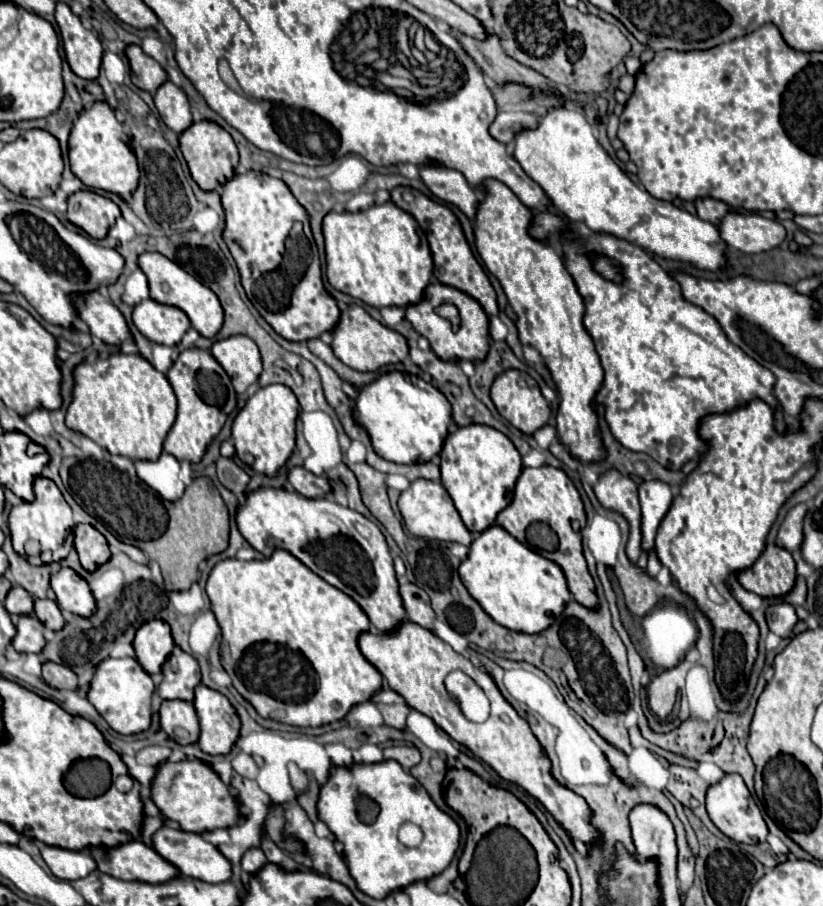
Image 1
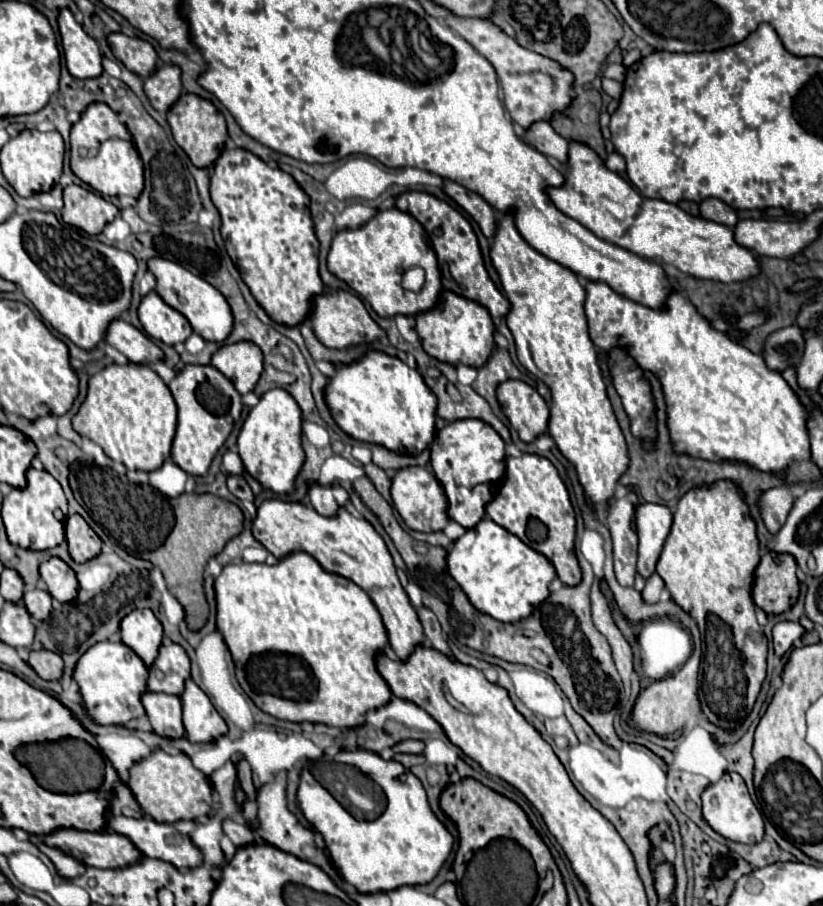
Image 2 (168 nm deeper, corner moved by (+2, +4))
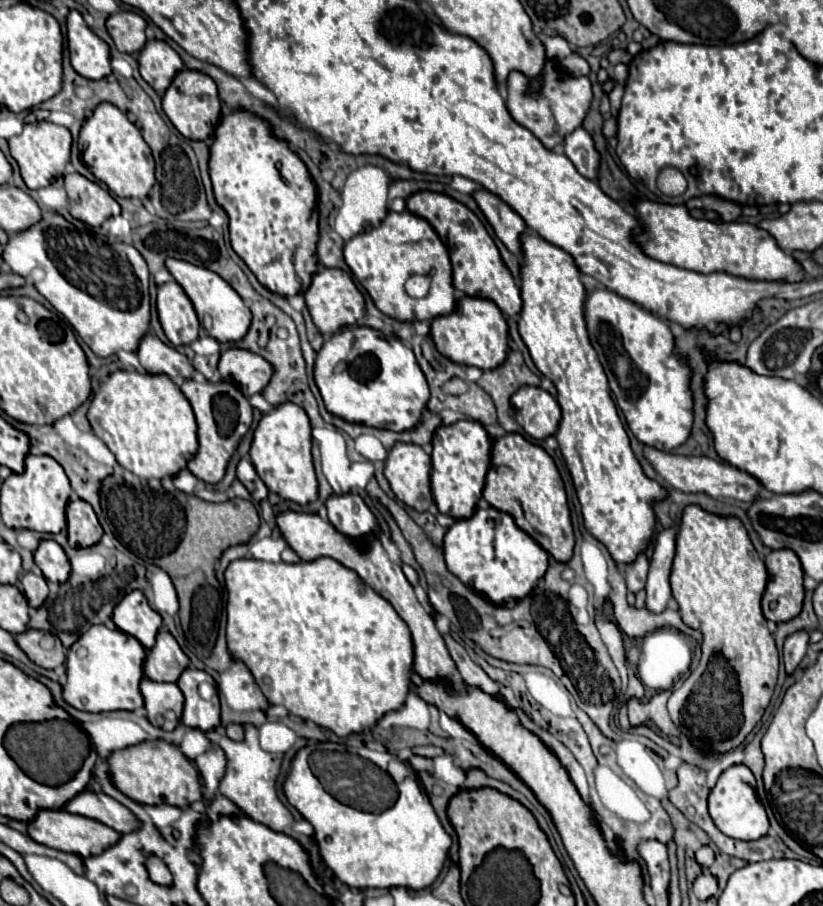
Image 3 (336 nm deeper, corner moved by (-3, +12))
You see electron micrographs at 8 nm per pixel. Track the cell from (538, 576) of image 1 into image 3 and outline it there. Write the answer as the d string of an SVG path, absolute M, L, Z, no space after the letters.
M477 506L471 518L453 522L443 538L447 568L471 590L497 606L515 606L545 574L549 554L527 536L507 512Z

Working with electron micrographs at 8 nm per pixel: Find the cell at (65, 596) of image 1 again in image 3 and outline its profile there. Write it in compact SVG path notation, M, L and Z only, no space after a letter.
M41 540L35 550L35 564L41 568L43 576L51 582L65 582L71 572L71 564L63 548L55 540Z

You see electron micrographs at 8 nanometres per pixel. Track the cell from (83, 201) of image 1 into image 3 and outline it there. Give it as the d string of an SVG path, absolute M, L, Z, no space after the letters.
M77 172L65 176L65 190L71 204L71 216L89 226L101 226L109 216L121 212L119 204L107 190Z

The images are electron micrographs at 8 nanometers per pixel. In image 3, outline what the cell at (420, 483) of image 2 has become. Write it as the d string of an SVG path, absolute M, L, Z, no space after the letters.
M393 444L385 458L385 478L393 494L407 506L427 512L433 506L429 486L431 458L417 444Z

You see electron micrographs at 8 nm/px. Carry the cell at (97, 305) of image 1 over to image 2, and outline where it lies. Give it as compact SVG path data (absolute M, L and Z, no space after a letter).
M116 318L108 324L104 340L118 348L130 362L154 364L162 360L162 350L146 334L122 318Z

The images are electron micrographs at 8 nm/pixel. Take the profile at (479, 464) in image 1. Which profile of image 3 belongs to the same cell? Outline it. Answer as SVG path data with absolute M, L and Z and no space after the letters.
M457 420L455 424L439 426L435 430L431 454L431 492L441 514L451 514L457 520L473 514L485 486L491 442L491 436L475 420Z

